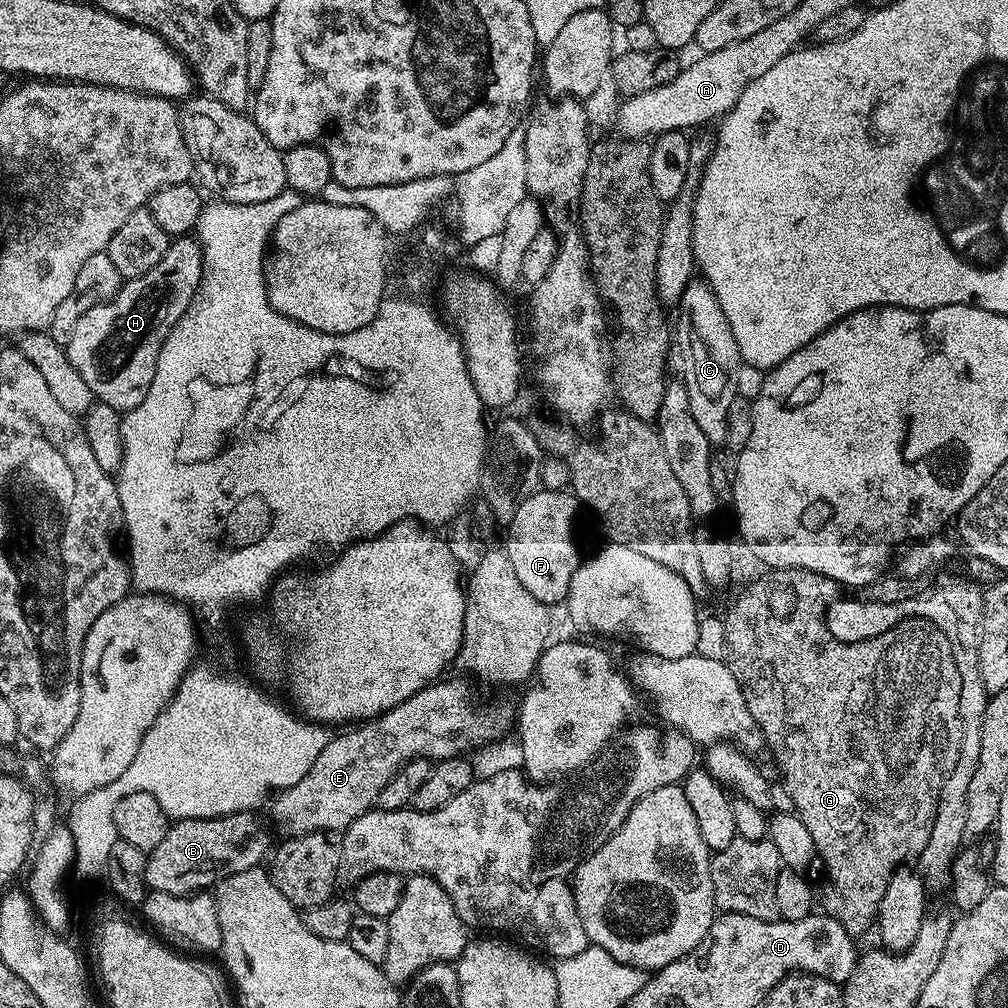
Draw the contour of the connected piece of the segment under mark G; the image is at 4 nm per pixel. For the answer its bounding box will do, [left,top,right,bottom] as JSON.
[723,568,962,938]

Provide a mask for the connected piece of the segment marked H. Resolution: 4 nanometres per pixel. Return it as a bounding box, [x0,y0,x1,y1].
[66,235,203,414]

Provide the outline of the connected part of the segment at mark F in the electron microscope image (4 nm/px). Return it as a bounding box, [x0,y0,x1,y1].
[506,490,582,606]

